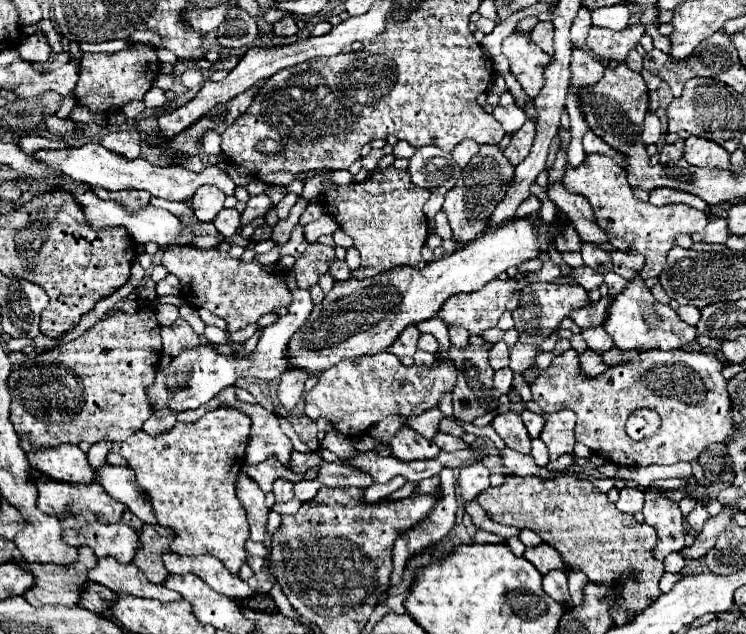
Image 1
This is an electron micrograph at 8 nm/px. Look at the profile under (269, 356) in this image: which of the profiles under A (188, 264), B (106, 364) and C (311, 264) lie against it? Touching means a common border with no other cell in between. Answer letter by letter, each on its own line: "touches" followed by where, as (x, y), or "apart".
A: touches (290, 294)
B: touches (146, 393)
C: touches (296, 283)

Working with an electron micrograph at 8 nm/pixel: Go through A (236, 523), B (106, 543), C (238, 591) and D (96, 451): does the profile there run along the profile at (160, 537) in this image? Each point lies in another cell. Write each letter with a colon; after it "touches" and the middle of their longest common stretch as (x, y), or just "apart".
A: touches (170, 530)
B: touches (138, 546)
C: touches (163, 562)
D: apart

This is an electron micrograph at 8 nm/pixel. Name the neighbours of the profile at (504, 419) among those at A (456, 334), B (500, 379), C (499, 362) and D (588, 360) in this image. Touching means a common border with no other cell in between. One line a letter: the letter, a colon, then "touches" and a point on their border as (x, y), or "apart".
A: apart
B: apart
C: apart
D: apart

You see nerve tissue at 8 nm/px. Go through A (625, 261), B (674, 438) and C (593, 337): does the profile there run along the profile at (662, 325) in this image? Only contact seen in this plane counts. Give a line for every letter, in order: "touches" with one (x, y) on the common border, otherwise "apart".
A: touches (633, 276)
B: touches (660, 350)
C: touches (609, 335)

